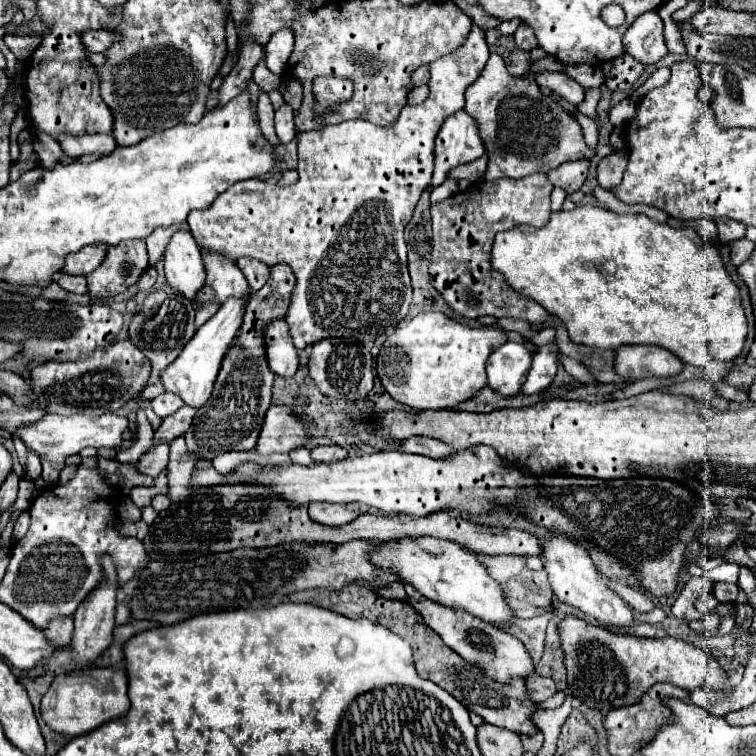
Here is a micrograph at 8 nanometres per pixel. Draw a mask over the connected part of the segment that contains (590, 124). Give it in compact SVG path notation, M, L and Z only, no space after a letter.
M577 113L577 121L579 121L579 125L583 127L585 143L587 143L589 147L595 147L595 145L597 145L597 123L595 123L595 119L591 119L591 117L583 115L583 113Z

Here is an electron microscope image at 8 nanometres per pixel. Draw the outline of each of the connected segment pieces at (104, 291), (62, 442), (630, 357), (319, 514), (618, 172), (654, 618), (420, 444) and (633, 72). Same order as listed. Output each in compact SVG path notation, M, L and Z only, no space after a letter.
M129 239L111 247L99 269L87 275L89 295L103 299L125 293L133 283L137 283L147 265L147 247L143 241Z
M105 413L105 415L71 415L71 417L61 417L61 415L45 415L41 421L23 425L15 429L15 437L19 437L29 451L33 451L41 461L47 461L55 465L57 469L65 467L65 459L69 455L79 453L83 447L119 447L121 445L121 435L129 427L129 421L117 413Z
M627 345L615 351L615 373L627 381L645 377L669 377L683 369L683 363L663 347Z
M311 503L309 505L309 517L317 523L323 525L347 525L355 517L359 517L361 507L357 503L347 503L347 505L335 505L335 503Z
M613 151L611 155L607 155L599 161L597 183L611 191L615 185L619 185L625 167L627 167L627 151Z
M655 607L649 613L640 613L634 610L634 617L637 622L658 623L665 619L666 613L658 607Z
M411 437L409 441L401 443L401 451L405 453L417 453L417 455L425 455L425 457L449 457L449 453L453 453L453 449L437 439L429 439L429 437Z
M625 53L625 57L617 57L611 63L613 63L613 69L611 69L609 77L605 79L605 85L611 91L629 91L633 87L633 83L637 81L637 77L641 75L641 71L645 69L643 63L635 61L627 53Z

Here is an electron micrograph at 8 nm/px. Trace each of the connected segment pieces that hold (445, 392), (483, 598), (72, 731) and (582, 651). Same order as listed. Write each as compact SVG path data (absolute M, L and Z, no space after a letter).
M425 311L405 321L383 343L377 355L377 375L387 393L415 411L455 409L487 387L485 363L507 341L507 333L491 327L467 327L437 311Z
M435 537L403 539L403 541L383 541L371 553L371 563L381 571L395 573L401 581L413 585L427 599L449 605L463 607L471 615L493 623L503 625L513 621L511 609L503 597L503 587L497 585L487 573L487 569L477 561L473 553L455 545L451 541L441 541Z
M83 669L73 673L57 675L45 693L41 701L41 717L43 721L61 735L83 735L99 725L125 715L129 709L129 697L127 697L127 675L125 671L113 671L113 669Z
M573 615L563 617L557 623L557 629L567 669L567 689L573 697L579 697L585 705L599 709L603 715L609 709L639 703L641 695L645 695L647 689L659 681L673 683L687 691L695 691L699 687L729 689L727 673L721 669L721 665L701 649L681 639L611 633L605 627L591 625Z

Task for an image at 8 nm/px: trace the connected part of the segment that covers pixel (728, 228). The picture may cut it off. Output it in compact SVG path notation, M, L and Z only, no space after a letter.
M717 219L717 229L719 229L719 239L723 243L729 243L729 241L737 241L737 239L743 239L745 237L745 225L739 223L739 221L733 221L733 219Z

